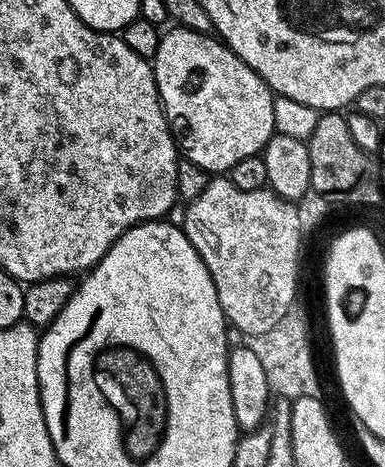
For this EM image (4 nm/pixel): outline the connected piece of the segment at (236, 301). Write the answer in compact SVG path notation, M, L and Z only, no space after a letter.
M215 177L206 184L206 187L200 195L186 206L181 226L183 232L189 237L193 249L197 249L201 261L205 261L205 265L213 277L213 285L217 289L217 301L221 305L223 315L227 318L228 324L230 324L234 330L236 327L241 334L252 335L252 337L264 335L273 329L273 327L277 325L277 321L281 320L281 317L284 317L286 310L296 303L297 295L295 295L295 290L299 287L299 242L305 239L305 234L298 225L298 209L294 202L282 199L281 196L275 194L275 192L270 189L243 192L237 185L231 183L230 178Z

